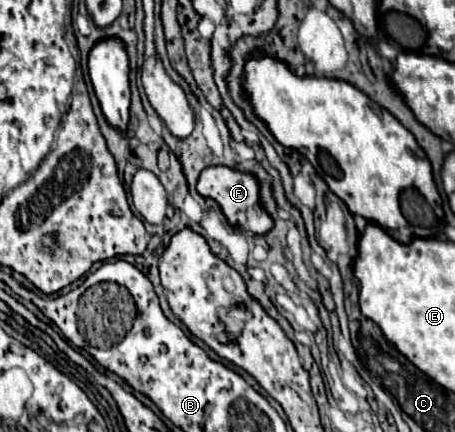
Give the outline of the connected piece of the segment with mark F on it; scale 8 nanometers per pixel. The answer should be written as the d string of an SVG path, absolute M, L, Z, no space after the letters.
M207 166L201 172L199 182L197 182L199 194L207 196L207 198L213 198L221 206L223 214L227 216L227 220L231 224L241 226L243 230L251 230L253 234L267 234L273 228L273 218L267 214L267 210L261 204L259 188L261 188L259 178L255 178L249 172L233 170L229 166Z

